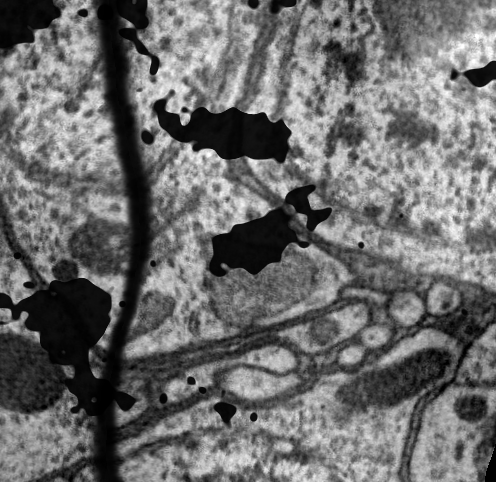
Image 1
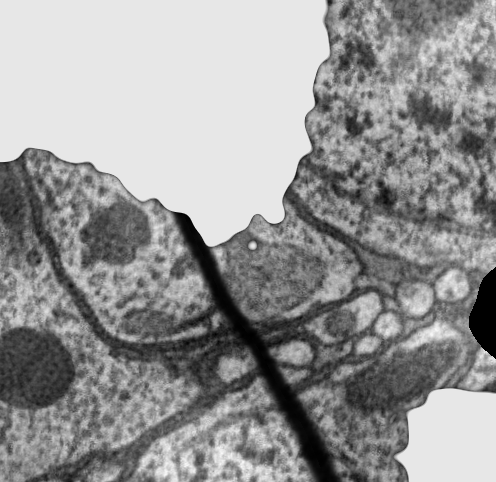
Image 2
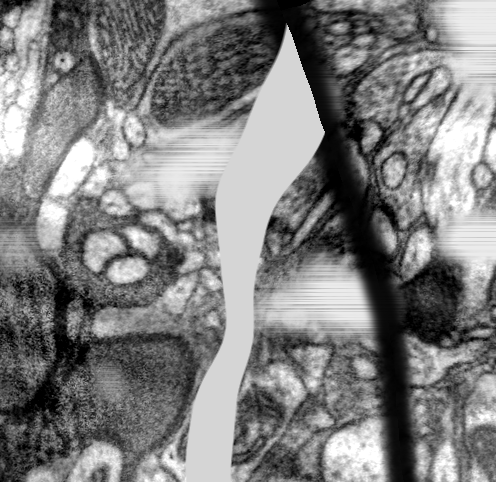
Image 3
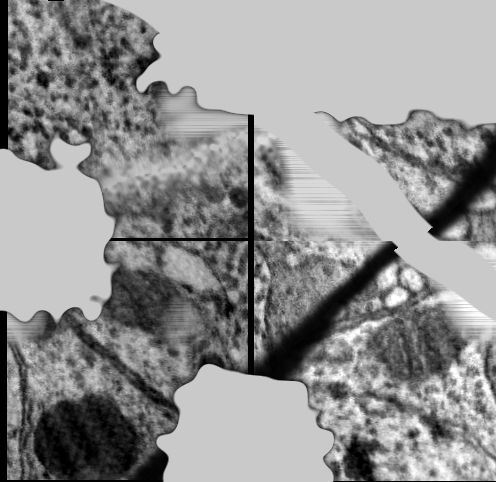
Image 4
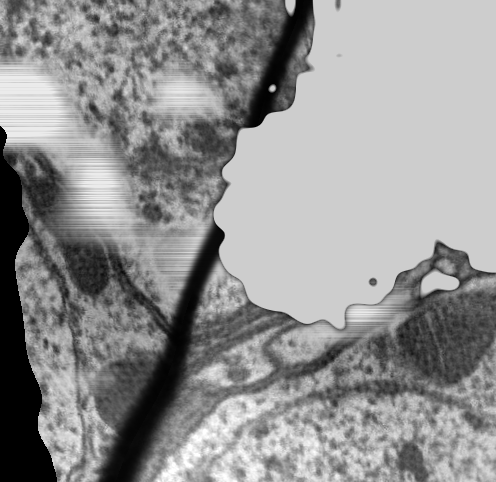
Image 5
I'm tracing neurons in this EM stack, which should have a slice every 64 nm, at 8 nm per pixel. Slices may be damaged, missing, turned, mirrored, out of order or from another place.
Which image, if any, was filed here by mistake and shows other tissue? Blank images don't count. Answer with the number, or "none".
3

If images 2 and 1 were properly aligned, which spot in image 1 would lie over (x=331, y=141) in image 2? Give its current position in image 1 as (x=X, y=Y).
(x=316, y=148)

